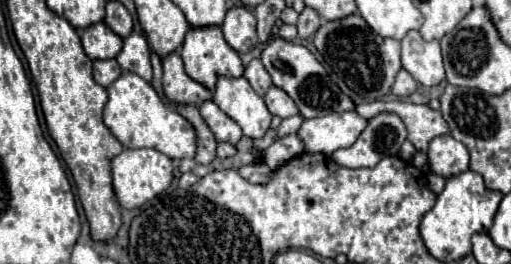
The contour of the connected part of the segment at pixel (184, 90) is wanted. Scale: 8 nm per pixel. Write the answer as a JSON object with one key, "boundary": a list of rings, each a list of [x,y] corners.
{"boundary":[[[179,53],[167,55],[161,63],[163,63],[163,93],[167,103],[201,107],[203,101],[211,99],[213,93],[185,73]]]}

